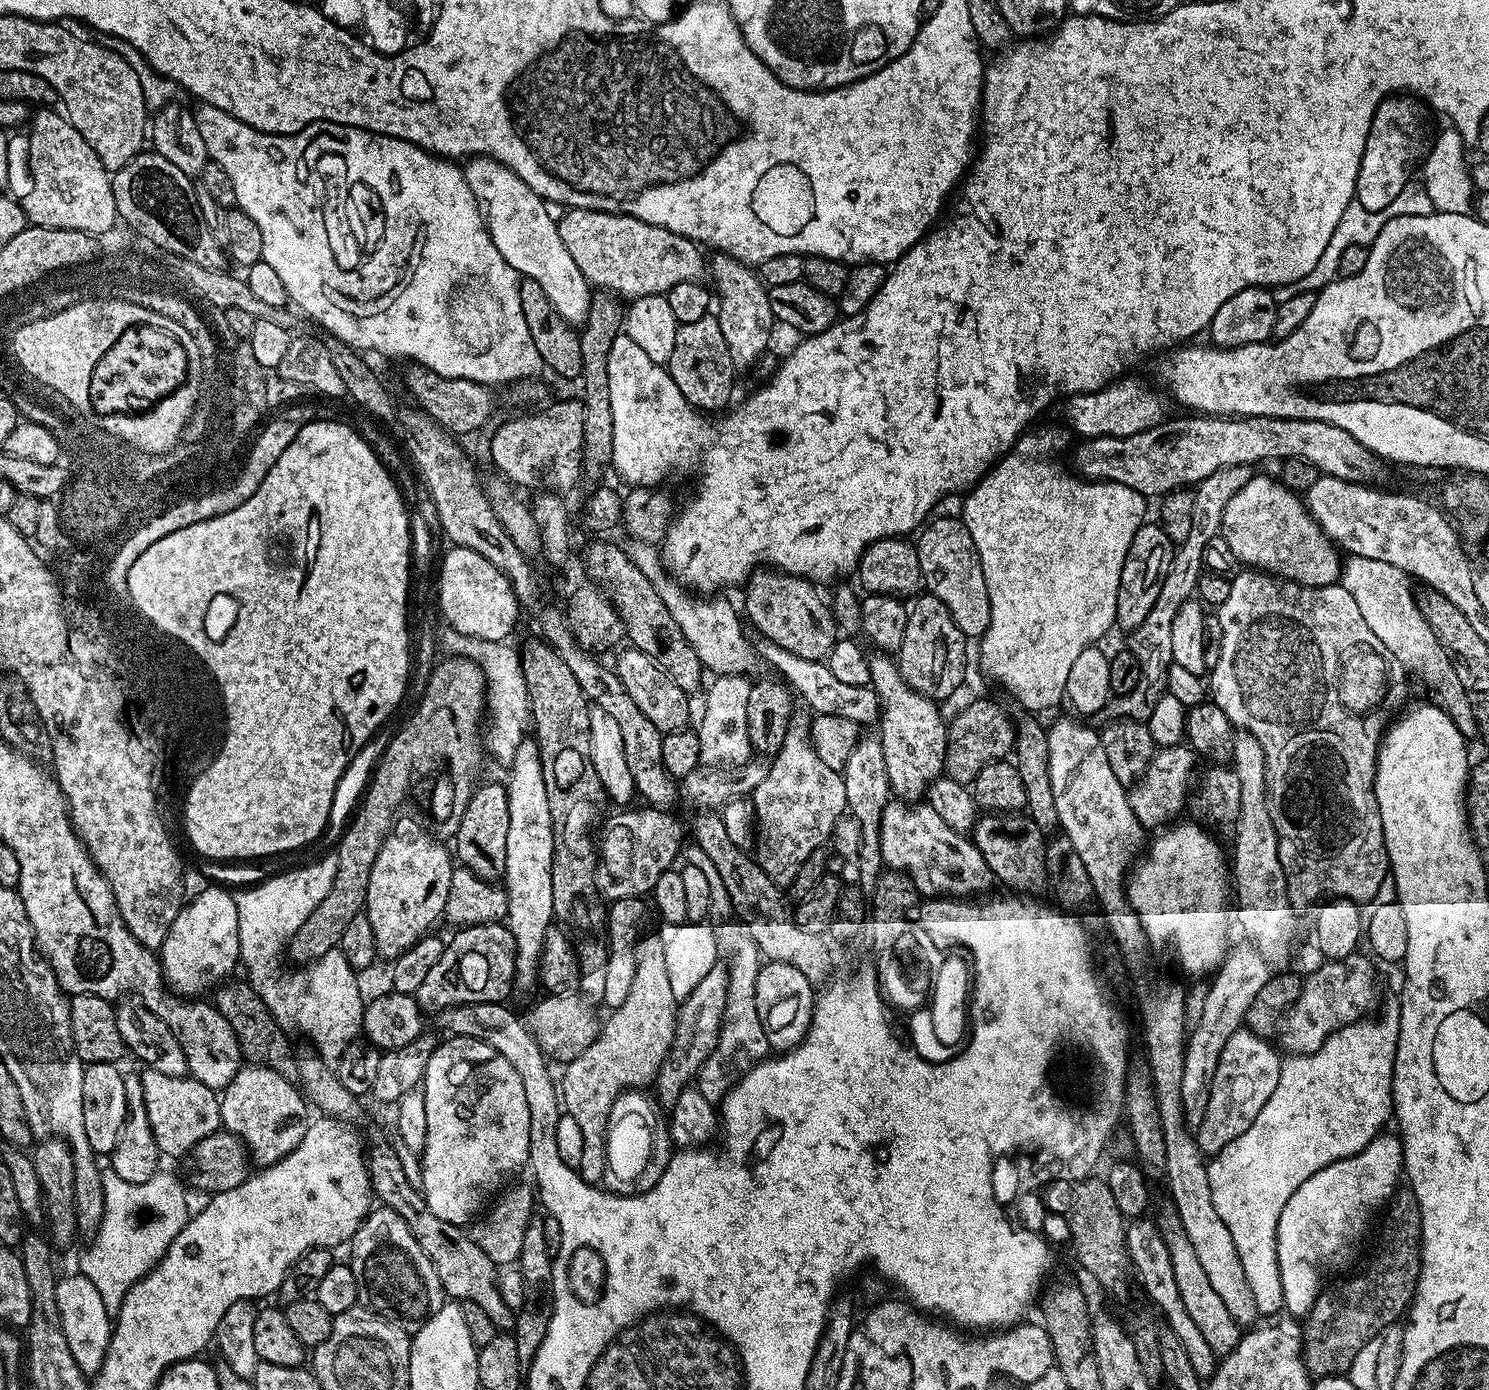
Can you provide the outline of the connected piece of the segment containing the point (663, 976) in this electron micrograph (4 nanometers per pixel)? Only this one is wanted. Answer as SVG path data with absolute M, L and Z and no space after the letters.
M650 938L644 941L643 939L635 949L634 982L630 982L630 994L626 994L626 1002L622 1002L622 1006L611 1009L607 1013L609 1016L606 1016L603 1021L599 1038L590 1042L590 1046L586 1046L586 1050L582 1050L578 1058L570 1061L563 1069L564 1081L561 1079L558 1084L563 1111L570 1118L574 1118L574 1122L578 1122L582 1130L582 1162L578 1171L580 1177L588 1184L599 1185L604 1179L606 1137L608 1137L608 1125L614 1102L623 1092L647 1089L647 1084L656 1075L661 1075L664 1059L668 1057L668 1051L674 1042L678 1001L674 998L674 990L670 990L670 974L666 970L664 940Z

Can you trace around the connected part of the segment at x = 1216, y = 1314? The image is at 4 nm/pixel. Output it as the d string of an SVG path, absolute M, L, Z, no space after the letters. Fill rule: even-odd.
M1169 1214L1169 1216L1159 1218L1158 1225L1165 1242L1168 1243L1174 1278L1178 1284L1178 1294L1182 1298L1186 1313L1194 1318L1195 1325L1202 1330L1203 1337L1217 1354L1233 1352L1240 1342L1241 1325L1236 1323L1230 1310L1226 1310L1226 1302L1222 1302L1222 1298L1218 1298L1214 1286L1210 1286L1210 1278L1206 1278L1206 1270L1202 1270L1202 1262L1198 1262L1198 1254L1194 1254L1194 1246L1184 1233L1184 1227L1181 1226L1179 1217Z

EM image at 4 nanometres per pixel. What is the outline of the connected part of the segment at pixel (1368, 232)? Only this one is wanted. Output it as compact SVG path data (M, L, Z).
M1416 178L1409 180L1406 186L1402 186L1402 194L1398 194L1398 198L1394 198L1394 202L1390 202L1390 206L1386 206L1383 212L1366 210L1366 206L1362 206L1355 198L1352 199L1346 206L1346 210L1342 210L1342 218L1338 218L1338 227L1334 229L1334 235L1326 245L1322 258L1318 258L1314 270L1310 270L1306 278L1286 285L1287 291L1289 293L1319 292L1321 288L1325 288L1326 285L1337 279L1338 258L1342 258L1342 250L1346 250L1346 246L1371 246L1387 220L1393 220L1399 216L1428 216L1433 210L1430 194L1426 194L1426 186Z

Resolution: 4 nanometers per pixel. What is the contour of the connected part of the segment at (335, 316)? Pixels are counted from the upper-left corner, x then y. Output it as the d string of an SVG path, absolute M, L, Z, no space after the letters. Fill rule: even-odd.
M200 102L200 103L197 103L197 104L196 104L196 105L195 105L195 106L196 106L196 107L197 107L197 108L194 108L194 110L195 110L195 112L194 112L194 115L195 115L195 117L196 117L196 125L197 125L197 126L198 126L198 130L199 130L199 132L201 132L201 133L202 133L202 138L203 138L203 139L204 139L204 141L205 141L205 142L206 142L206 150L207 150L207 151L208 151L208 155L209 155L209 157L210 157L210 160L211 160L211 163L213 163L213 164L217 164L217 165L218 165L218 166L222 166L222 170L226 170L226 175L227 175L227 176L228 176L228 177L230 177L230 182L231 182L231 183L232 183L232 184L233 184L233 186L234 186L234 194L235 194L235 195L236 195L236 207L237 207L237 208L241 208L241 210L243 210L243 211L244 211L244 212L245 212L245 213L246 213L246 214L250 214L250 218L254 218L254 222L255 222L255 223L256 223L256 225L257 225L257 226L258 226L258 230L262 230L262 254L263 254L263 255L264 255L264 258L263 258L263 259L264 259L264 261L266 261L266 263L268 263L268 264L269 264L269 265L270 265L270 266L271 266L271 268L272 268L272 269L274 269L274 271L275 271L275 272L277 272L277 274L279 274L279 275L280 275L280 277L282 277L282 286L286 286L286 294L287 294L287 295L288 295L288 299L289 299L289 301L291 301L291 303L292 303L292 304L293 304L293 305L295 305L295 304L297 304L297 306L298 306L298 307L300 307L300 308L301 308L301 310L302 310L302 311L304 311L304 312L305 312L305 314L306 314L306 315L308 315L308 316L309 316L309 318L310 318L310 319L312 319L312 320L313 320L313 322L314 322L314 323L316 323L316 324L322 324L322 325L323 325L323 326L324 326L324 328L325 328L325 329L324 329L324 330L323 330L323 331L324 331L324 332L325 332L325 333L328 333L328 334L331 334L331 335L334 335L334 336L337 336L337 337L338 337L338 338L339 338L339 339L340 339L340 341L342 341L342 343L343 343L343 344L348 344L348 345L350 345L350 346L351 346L351 347L352 347L352 348L354 348L354 349L357 349L357 350L365 350L365 349L364 349L364 348L367 348L367 350L368 350L368 351L370 351L370 352L377 352L377 354L378 354L378 355L380 355L380 356L401 356L401 358L402 358L402 359L401 359L401 361L404 361L404 362L415 362L415 363L417 363L417 364L421 364L421 365L422 365L422 366L426 366L426 367L427 367L427 368L428 368L428 369L430 369L430 370L431 370L431 372L437 372L437 373L438 373L438 374L442 374L442 375L443 375L443 376L445 376L445 377L446 377L446 378L466 378L466 379L467 379L467 380L473 380L473 381L474 381L474 382L478 382L478 383L479 383L479 384L482 384L482 383L485 383L485 384L487 384L487 385L489 385L489 386L496 386L496 383L498 383L498 382L499 382L499 380L501 380L501 382L502 382L502 383L504 383L504 384L512 384L512 383L513 383L513 384L512 384L512 385L515 385L515 384L516 384L516 383L517 383L517 382L523 382L523 381L525 381L525 380L527 380L527 379L529 379L529 377L530 377L530 378L532 378L532 377L535 377L535 376L536 376L536 375L537 375L537 373L536 373L536 371L538 371L538 370L539 370L539 371L541 371L541 368L542 368L542 361L541 361L541 358L540 358L540 355L539 355L539 354L538 354L538 350L537 350L537 349L536 349L536 348L534 348L534 347L532 347L532 339L531 339L531 338L530 338L530 326L526 326L526 325L524 325L524 321L525 321L525 320L526 320L526 314L522 314L522 298L521 298L521 297L520 297L520 296L519 296L519 294L518 294L518 287L519 287L519 285L520 285L520 282L521 282L521 279L522 279L522 277L521 277L521 276L519 276L519 275L518 275L518 274L517 274L517 273L516 273L516 271L514 271L514 269L513 269L513 268L511 268L511 266L510 266L510 262L506 262L506 258L502 258L502 254L498 254L498 246L494 246L494 245L493 245L493 244L492 244L492 239L491 239L491 238L490 238L490 234L489 234L489 233L488 233L488 226L487 226L487 223L485 223L485 219L484 219L484 214L483 214L483 211L480 211L480 210L478 210L478 205L477 205L477 202L476 202L476 199L475 199L475 198L473 198L473 197L472 197L472 196L470 196L470 195L469 195L469 194L468 194L468 183L466 183L466 182L465 182L465 180L464 180L464 179L463 179L463 178L462 178L462 168L461 168L461 165L460 165L460 164L459 164L459 163L456 163L456 162L453 162L453 161L452 161L452 160L451 160L451 159L448 159L448 158L441 158L441 157L438 157L438 156L433 156L433 155L432 155L432 153L431 153L431 152L428 152L428 151L426 151L426 149L425 149L425 148L419 148L419 147L418 147L418 145L416 145L416 144L411 144L411 143L410 143L410 142L406 142L406 141L405 141L405 140L403 140L403 139L402 139L402 138L394 138L394 137L393 137L393 136L377 136L377 135L376 135L376 133L374 133L374 132L368 132L368 131L367 131L367 130L365 130L365 128L355 128L355 127L354 127L354 126L350 126L350 125L349 125L349 124L335 124L335 123L334 123L334 122L330 122L330 121L329 121L329 120L318 120L318 121L316 121L316 123L315 123L315 124L308 124L308 125L306 125L306 126L305 126L305 127L304 127L304 129L302 129L302 130L301 130L301 131L300 131L300 132L296 132L296 133L294 133L294 135L292 135L292 136L272 136L272 135L271 135L271 134L269 134L269 133L268 133L268 132L257 132L257 131L255 131L255 130L253 130L253 128L251 128L251 127L250 127L250 126L246 126L246 125L245 125L245 124L241 124L241 123L239 123L239 122L237 122L237 121L236 121L236 119L234 119L234 118L233 118L233 117L232 117L232 116L229 116L229 115L228 115L228 112L227 112L227 111L226 111L226 110L218 110L218 109L217 109L217 108L210 108L210 107L207 107L207 105L206 105L206 104L204 104L204 103L202 103L202 102ZM324 150L336 150L336 158L338 158L338 157L340 157L340 155L341 155L341 154L342 154L342 153L343 153L343 152L344 152L344 150L346 150L346 152L348 152L348 154L350 154L350 156L354 156L354 158L356 158L356 160L358 160L358 162L362 162L362 164L364 164L364 170L370 170L370 176L376 176L376 178L378 178L378 180L382 180L382 182L376 182L376 178L368 178L368 176L358 176L358 172L352 172L352 170L347 170L347 171L348 171L348 172L350 172L350 174L338 174L338 178L346 178L346 180L350 180L350 182L338 182L338 184L346 184L346 188L338 188L338 194L335 194L335 195L336 195L336 196L324 196L324 194L326 194L326 192L325 192L325 189L324 189L324 188L314 188L314 182L308 182L308 180L314 180L314 162L318 162L318 161L317 161L317 160L316 160L316 158L318 158L318 156L320 156L320 154L322 154L322 152L324 152ZM376 186L382 186L382 190L380 190L380 193L379 193L379 194L377 194L377 196L376 196L376 197L375 197L375 196L373 196L373 195L372 195L372 194L373 194L373 192L375 192L375 190L376 190ZM383 212L384 212L384 221L382 221L382 222L381 222L381 224L370 224L370 223L372 223L372 222L373 222L373 221L374 221L374 220L376 220L376 219L378 219L378 218L379 218L379 216L380 216L380 215L382 215L382 214L383 214ZM365 239L368 239L368 240L369 240L369 241L370 241L370 242L378 242L378 258L380 258L380 264L376 264L376 260L372 260L372 256L368 256L368 264L372 264L372 268L366 268L366 270L362 270L362 272L357 272L357 273L355 273L355 272L353 272L353 271L352 271L352 270L349 270L349 269L348 269L348 268L347 268L347 267L345 267L345 268L343 268L343 266L342 266L342 265L340 265L340 260L339 260L339 258L338 258L338 257L336 257L336 252L335 252L335 250L334 250L334 249L332 249L332 248L340 248L340 247L342 247L342 246L343 246L343 248L345 248L345 249L348 249L348 250L354 250L354 242L359 242L359 241L360 241L360 240L365 240Z

